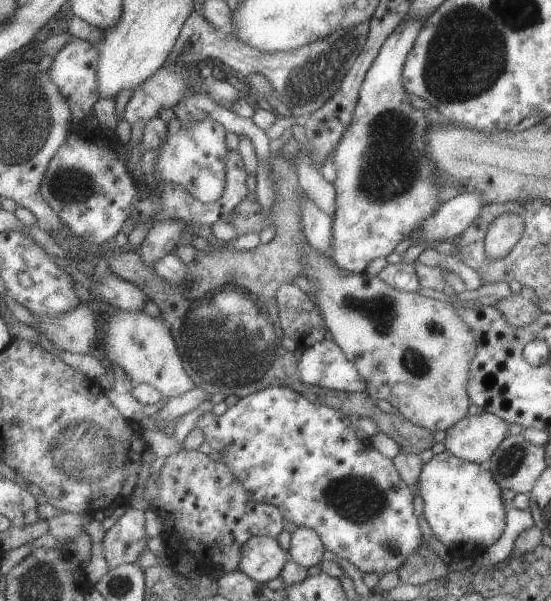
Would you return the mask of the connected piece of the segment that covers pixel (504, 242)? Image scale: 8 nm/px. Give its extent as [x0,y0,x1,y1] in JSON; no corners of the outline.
[483,214,523,260]

